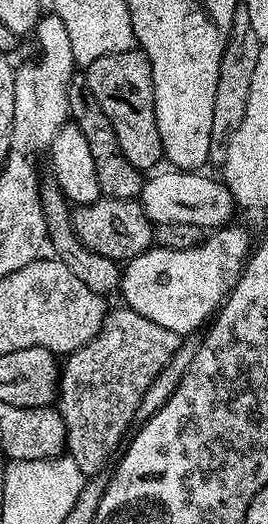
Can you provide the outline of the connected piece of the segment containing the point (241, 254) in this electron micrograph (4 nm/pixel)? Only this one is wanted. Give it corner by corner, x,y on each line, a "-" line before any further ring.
225,225
219,228
219,230
217,230
215,233
209,234
207,238
205,238
204,242
200,243
194,249
175,251
174,249
166,249
165,247
156,245
147,251
143,251
138,257
127,260
122,267
120,285
118,288
119,294
124,294
124,299
126,302
128,302
125,304
127,304
131,310
138,312
138,314
140,314
142,317
146,317
150,321
154,321
158,325
162,325
162,329
170,329
173,331
173,333
175,333
175,335
188,337
193,333
196,333
196,330
199,332
201,328
203,328
205,324
207,324
209,320
215,316
218,308
221,306
221,304
223,304
224,300
228,298
232,288
236,286
236,282
239,281
240,276
244,273
244,264
248,262
248,256
250,254
250,243
248,247
248,235
242,228
232,226
233,225

